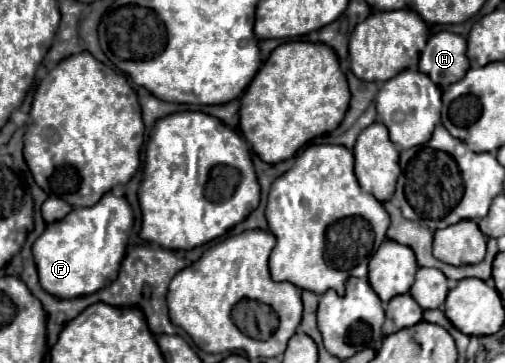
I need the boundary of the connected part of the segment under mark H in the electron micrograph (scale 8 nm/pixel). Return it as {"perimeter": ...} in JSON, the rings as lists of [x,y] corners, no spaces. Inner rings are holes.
{"perimeter":[[[449,31],[435,33],[421,53],[418,68],[437,87],[445,89],[467,73],[469,59],[465,49],[467,41],[461,35]]]}

